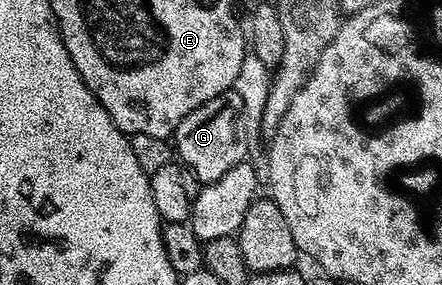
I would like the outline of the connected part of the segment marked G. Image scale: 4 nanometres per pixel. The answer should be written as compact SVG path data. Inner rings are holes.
M233 90L220 94L204 106L196 106L192 114L188 114L180 122L172 137L173 147L179 161L191 172L201 184L216 182L232 166L243 163L246 156L246 139L248 133L240 126L242 120L242 103Z

